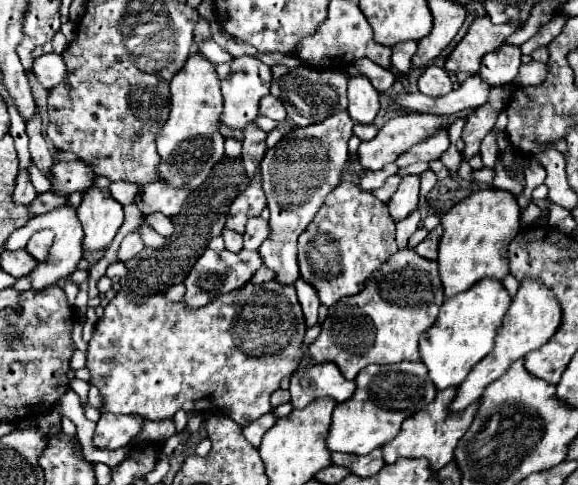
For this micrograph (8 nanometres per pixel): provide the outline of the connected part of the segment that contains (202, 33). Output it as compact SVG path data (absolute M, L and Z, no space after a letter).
M200 18L200 22L196 24L196 30L194 30L194 40L200 42L200 40L210 40L212 38L212 32L210 32L210 26L204 18Z

